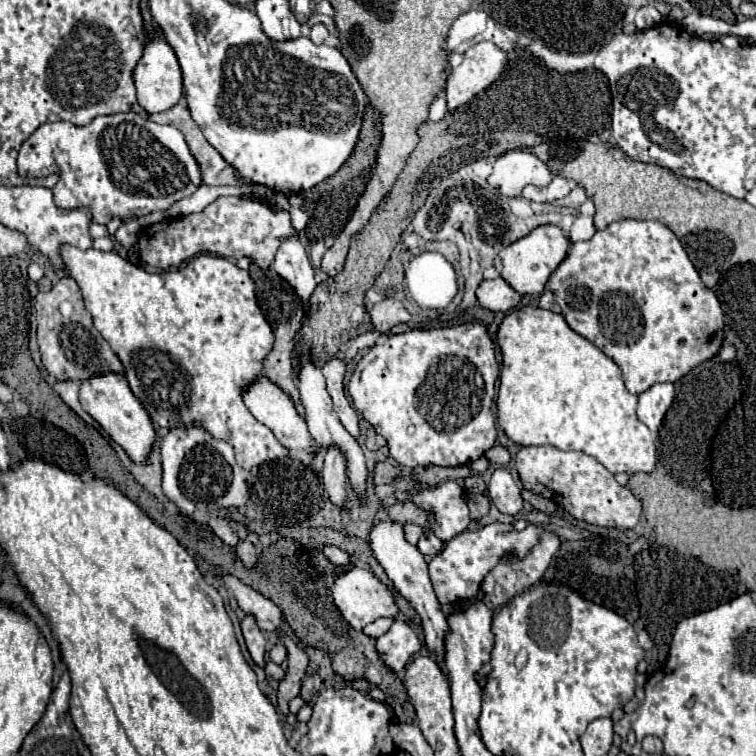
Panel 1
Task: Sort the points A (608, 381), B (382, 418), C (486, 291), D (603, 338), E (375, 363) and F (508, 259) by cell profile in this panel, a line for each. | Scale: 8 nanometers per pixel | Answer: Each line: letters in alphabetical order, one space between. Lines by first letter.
A
B E
C
D
F

